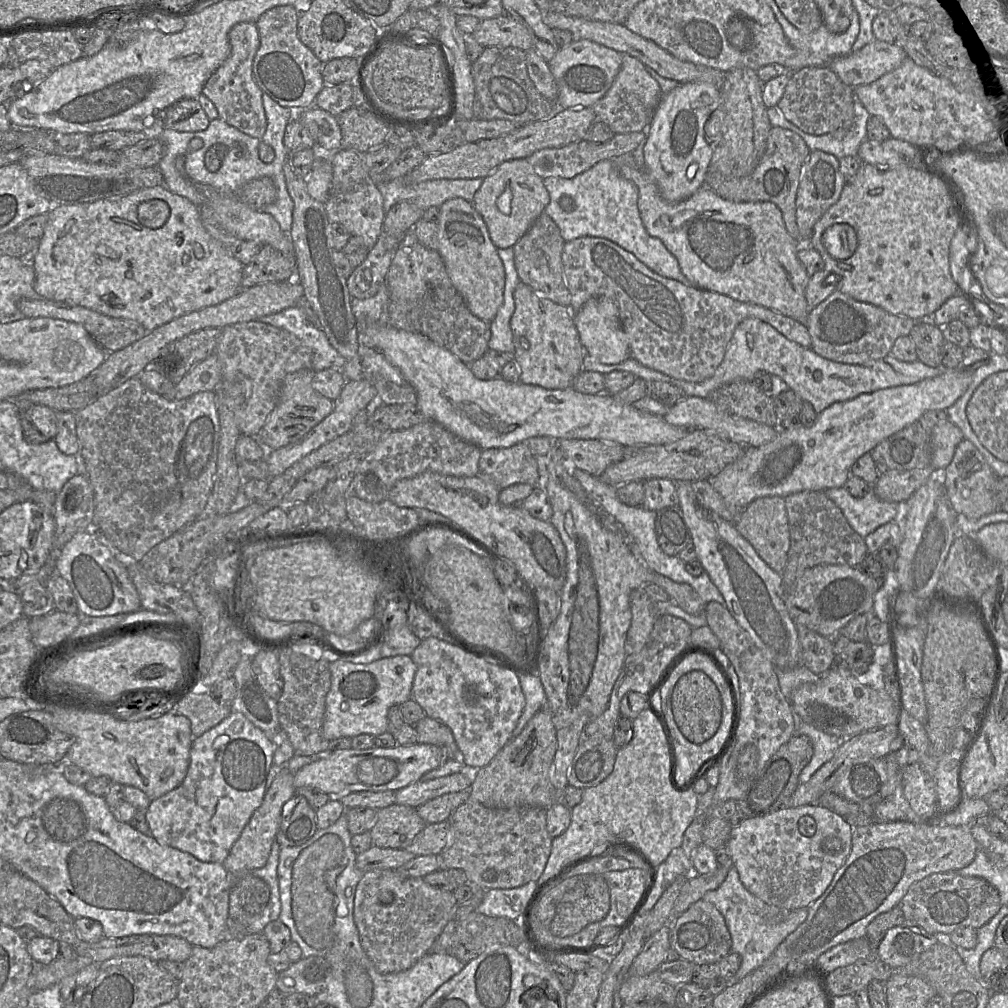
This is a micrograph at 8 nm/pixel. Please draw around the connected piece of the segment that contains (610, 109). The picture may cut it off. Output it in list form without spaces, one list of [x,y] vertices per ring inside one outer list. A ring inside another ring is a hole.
[[[622,54],[620,70],[606,94],[592,107],[597,120],[606,123],[614,134],[640,132],[649,127],[662,98],[658,82],[635,57]]]

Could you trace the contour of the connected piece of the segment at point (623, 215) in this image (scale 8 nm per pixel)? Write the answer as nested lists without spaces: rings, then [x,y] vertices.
[[[631,154],[602,160],[573,178],[543,179],[550,198],[544,213],[558,226],[566,242],[584,236],[607,239],[632,253],[654,273],[692,286],[665,245],[647,233],[638,209],[638,188],[620,174],[622,165],[636,167]]]

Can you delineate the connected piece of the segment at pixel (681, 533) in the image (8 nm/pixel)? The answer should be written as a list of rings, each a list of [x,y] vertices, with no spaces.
[[[679,506],[656,511],[655,532],[659,546],[669,556],[678,556],[687,544],[693,544]]]

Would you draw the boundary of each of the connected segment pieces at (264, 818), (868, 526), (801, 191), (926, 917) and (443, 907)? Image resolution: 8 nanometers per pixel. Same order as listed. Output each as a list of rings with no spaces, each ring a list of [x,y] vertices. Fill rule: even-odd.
[[[285,765],[265,792],[261,805],[254,811],[222,863],[231,875],[249,871],[250,869],[261,868],[266,864],[282,820],[282,807],[296,793],[293,785],[293,775],[294,773],[291,773]]]
[[[845,486],[829,488],[825,495],[842,511],[851,528],[863,539],[878,527],[893,521],[906,502],[894,503],[879,499],[872,486],[861,498],[852,496]]]
[[[811,151],[802,168],[796,196],[796,222],[802,243],[809,243],[814,225],[839,200],[845,182],[839,170],[839,159],[824,151]]]
[[[956,872],[931,874],[910,886],[898,907],[902,910],[905,922],[923,928],[930,934],[945,933],[965,927],[978,929],[988,923],[1001,909],[999,892],[988,881],[980,877],[964,877]]]
[[[377,869],[365,872],[357,884],[353,918],[363,950],[378,972],[388,974],[411,968],[427,954],[457,907],[453,892],[433,887],[421,877],[404,876],[396,869]],[[382,892],[393,894],[390,904],[380,902]]]

